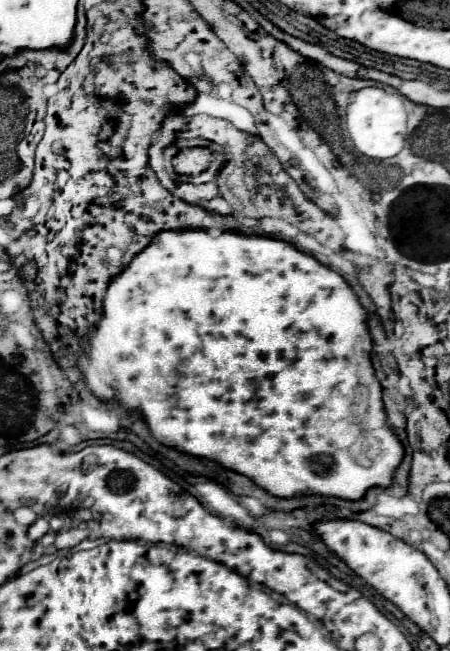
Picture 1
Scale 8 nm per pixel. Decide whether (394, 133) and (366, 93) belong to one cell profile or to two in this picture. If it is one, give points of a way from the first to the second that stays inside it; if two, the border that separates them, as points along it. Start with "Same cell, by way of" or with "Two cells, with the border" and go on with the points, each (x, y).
Same cell, by way of (377, 114)

